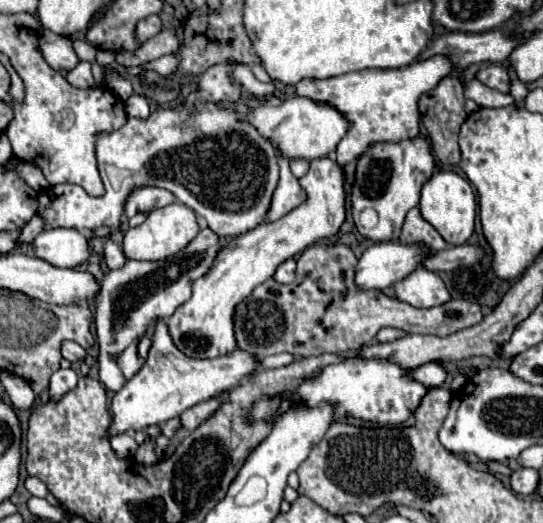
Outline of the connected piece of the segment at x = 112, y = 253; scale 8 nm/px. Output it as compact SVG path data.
M106 240L106 244L104 244L104 258L106 258L106 264L108 264L110 270L122 268L124 262L126 262L122 250L112 240Z

